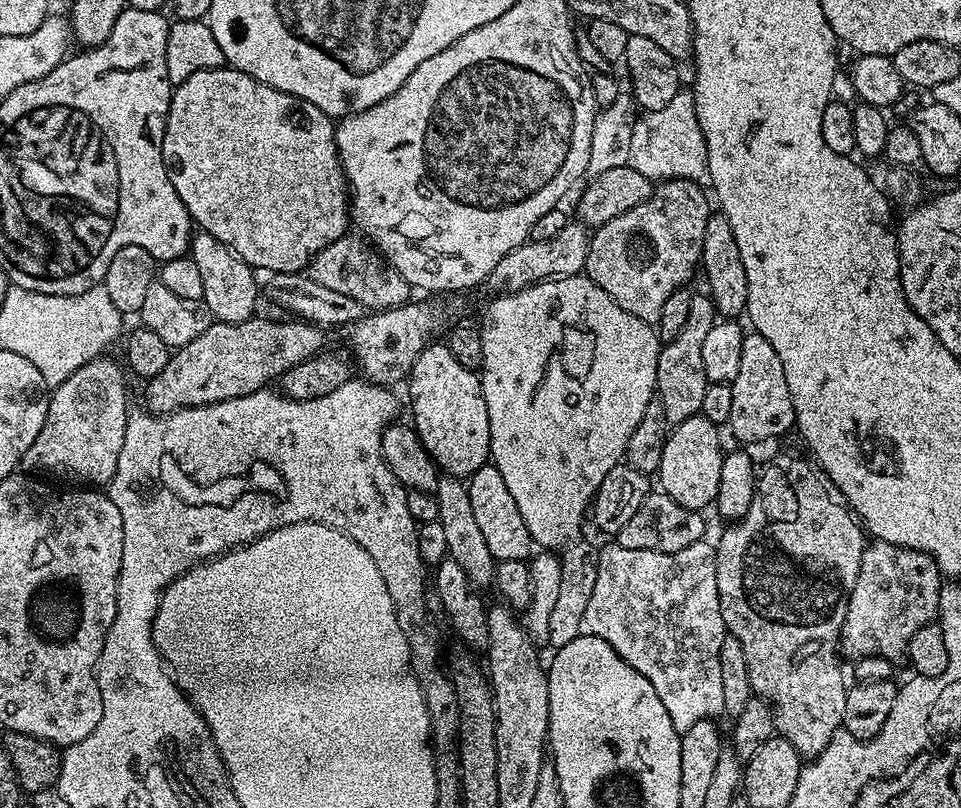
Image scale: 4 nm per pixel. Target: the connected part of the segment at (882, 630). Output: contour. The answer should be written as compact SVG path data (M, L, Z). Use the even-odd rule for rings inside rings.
M873 539L862 554L862 566L848 599L846 618L840 631L841 653L847 659L849 656L852 662L863 656L903 661L908 654L910 638L914 638L922 626L937 619L941 587L942 573L931 556Z

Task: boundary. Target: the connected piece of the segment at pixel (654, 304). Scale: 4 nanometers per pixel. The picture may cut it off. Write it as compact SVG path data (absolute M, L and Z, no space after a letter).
M665 180L657 183L653 187L652 197L646 202L642 202L622 214L618 214L618 218L610 218L610 222L606 222L601 228L595 229L591 233L586 262L584 263L584 272L595 284L602 286L602 290L606 290L606 294L610 294L610 298L614 298L614 302L618 302L618 306L622 306L622 310L630 310L630 314L634 314L634 318L642 318L653 326L659 325L660 315L662 314L662 302L666 302L666 298L670 298L670 294L674 294L674 290L685 287L689 283L687 280L695 272L697 275L698 269L700 268L700 255L702 254L702 238L706 234L706 222L710 215L708 200L704 197L704 191L705 189L701 185L690 182L689 180Z

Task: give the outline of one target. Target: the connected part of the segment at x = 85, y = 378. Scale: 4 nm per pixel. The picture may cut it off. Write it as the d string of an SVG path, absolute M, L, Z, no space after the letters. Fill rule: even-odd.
M109 358L92 360L86 366L74 370L66 382L51 389L46 410L46 422L38 430L30 450L26 450L23 467L32 474L49 472L60 480L69 480L72 486L106 486L112 481L114 470L118 466L118 454L122 454L122 438L126 438L128 429L128 390L124 386L126 372Z

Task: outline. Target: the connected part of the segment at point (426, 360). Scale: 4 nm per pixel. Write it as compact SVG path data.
M430 342L420 351L406 377L408 396L412 399L410 423L441 473L467 478L490 460L486 398L479 375L462 366L462 362L450 354L447 343L436 343Z

